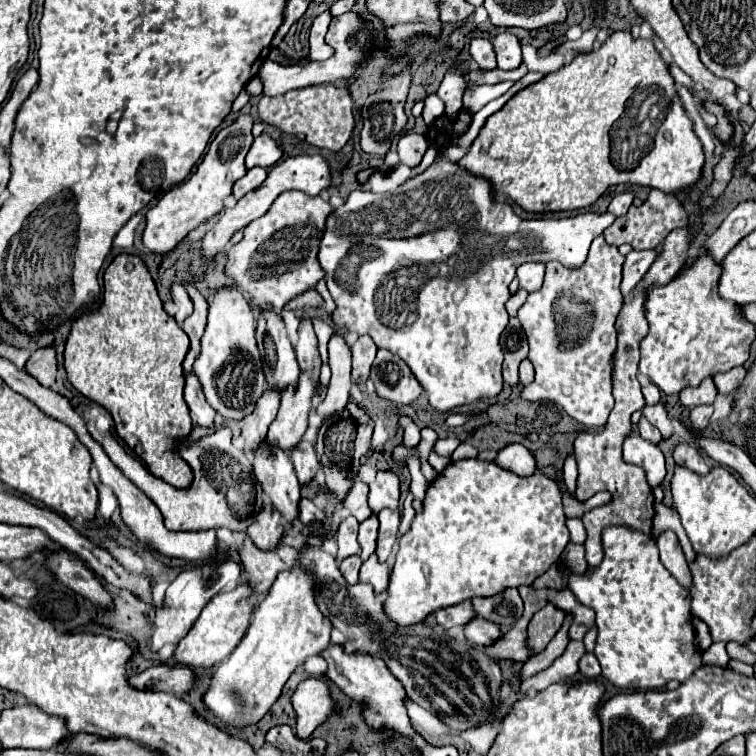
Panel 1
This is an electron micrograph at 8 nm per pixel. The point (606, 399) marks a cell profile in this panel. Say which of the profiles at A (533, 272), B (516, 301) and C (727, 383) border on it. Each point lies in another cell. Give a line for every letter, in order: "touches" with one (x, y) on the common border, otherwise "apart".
A: touches (542, 282)
B: touches (521, 305)
C: apart

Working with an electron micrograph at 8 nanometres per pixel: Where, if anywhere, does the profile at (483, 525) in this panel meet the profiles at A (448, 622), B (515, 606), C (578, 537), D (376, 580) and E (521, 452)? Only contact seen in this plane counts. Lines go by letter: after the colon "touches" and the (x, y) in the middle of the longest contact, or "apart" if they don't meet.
A: touches (451, 605)
B: touches (494, 594)
C: touches (568, 530)
D: touches (388, 580)
E: touches (512, 471)

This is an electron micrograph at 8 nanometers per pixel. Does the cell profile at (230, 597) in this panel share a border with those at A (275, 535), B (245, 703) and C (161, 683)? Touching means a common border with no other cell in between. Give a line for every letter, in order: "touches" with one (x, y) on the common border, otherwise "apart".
A: apart
B: touches (238, 642)
C: touches (186, 667)

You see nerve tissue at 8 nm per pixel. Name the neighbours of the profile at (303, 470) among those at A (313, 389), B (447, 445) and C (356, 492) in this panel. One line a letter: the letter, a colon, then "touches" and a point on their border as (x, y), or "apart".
A: touches (293, 446)
B: apart
C: apart

